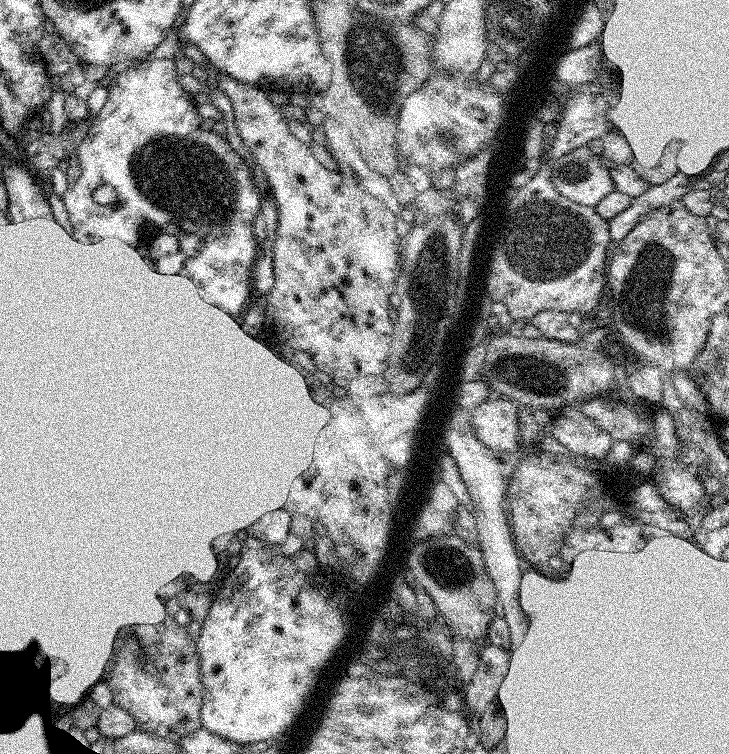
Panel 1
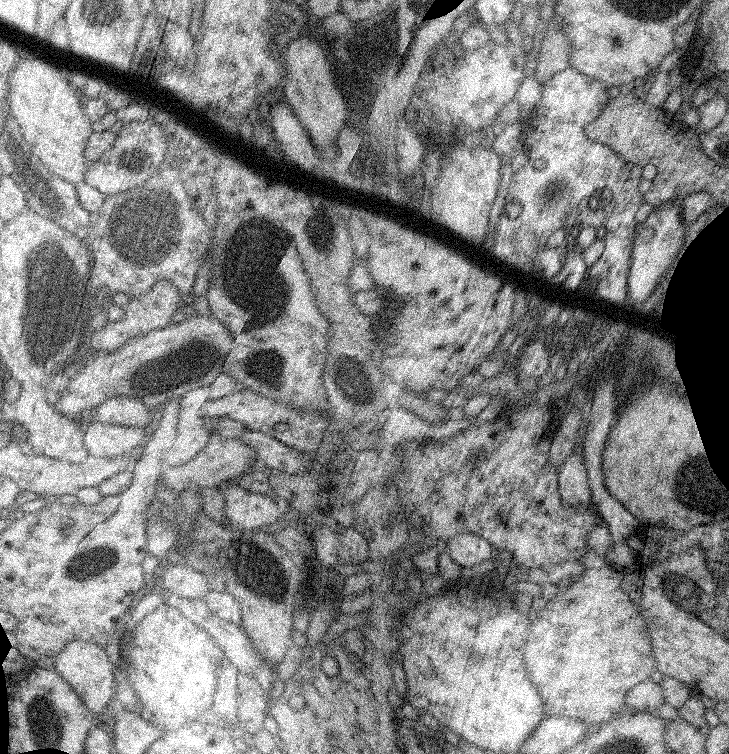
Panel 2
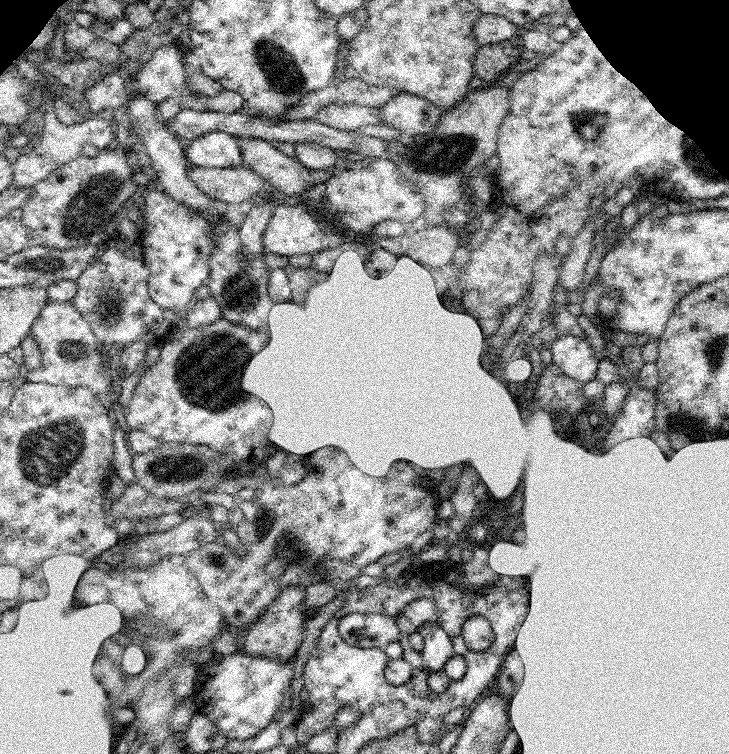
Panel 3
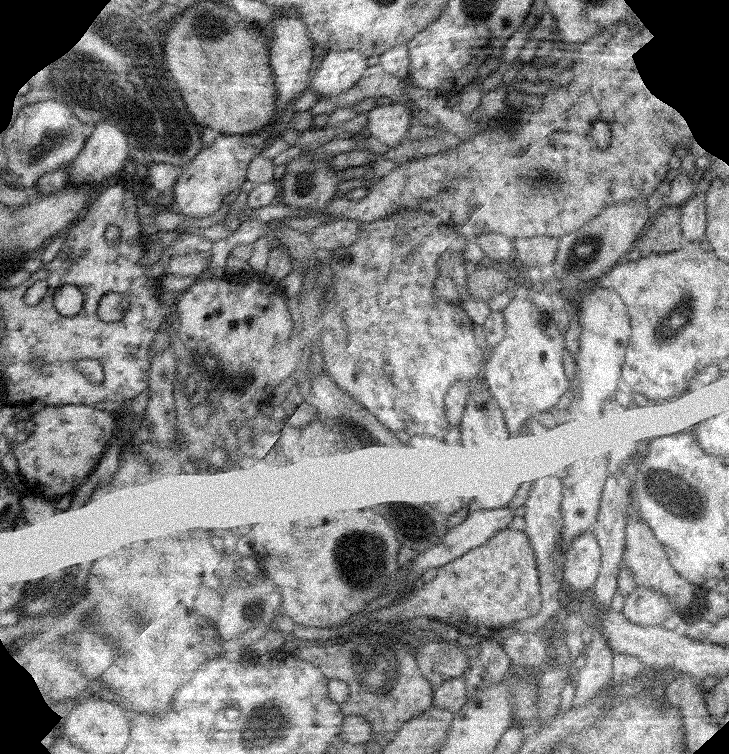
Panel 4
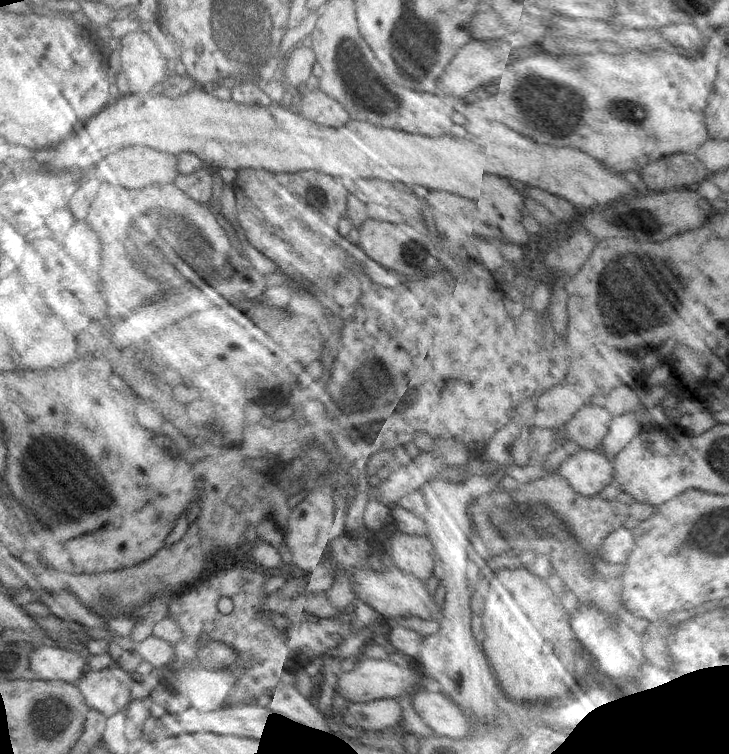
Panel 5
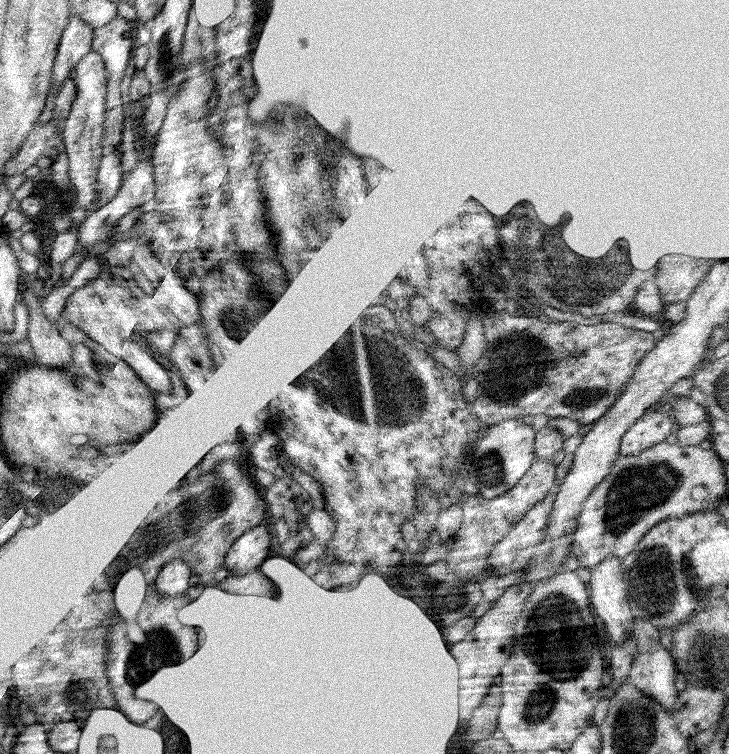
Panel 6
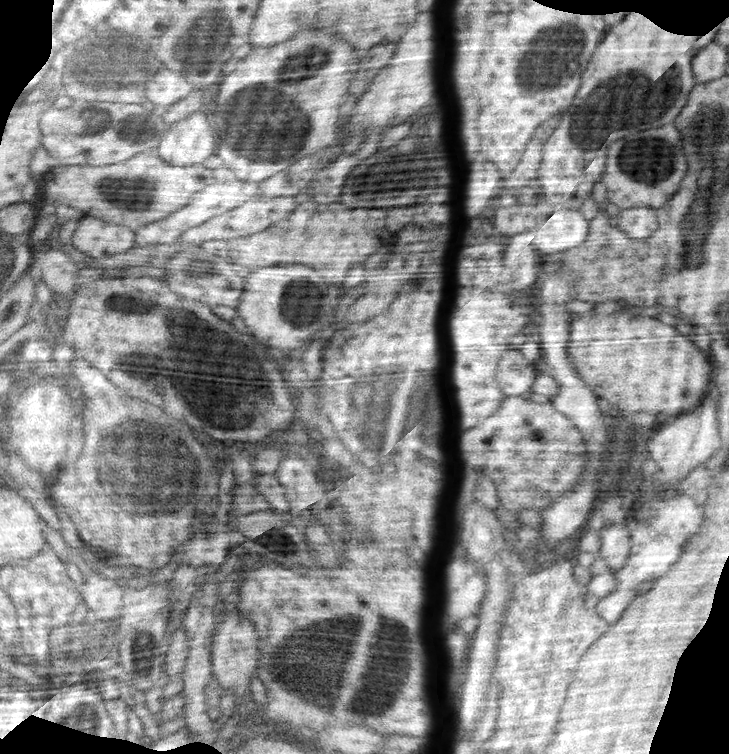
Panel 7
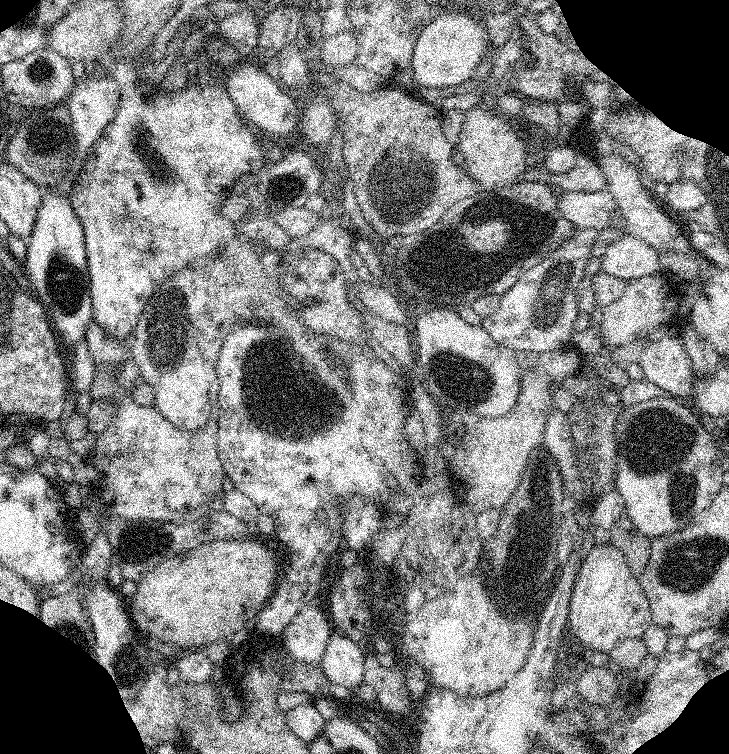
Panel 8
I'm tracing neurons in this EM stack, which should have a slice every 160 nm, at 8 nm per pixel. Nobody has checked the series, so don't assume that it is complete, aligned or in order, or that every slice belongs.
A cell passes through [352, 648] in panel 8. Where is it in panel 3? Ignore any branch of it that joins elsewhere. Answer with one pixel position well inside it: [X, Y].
[576, 358]

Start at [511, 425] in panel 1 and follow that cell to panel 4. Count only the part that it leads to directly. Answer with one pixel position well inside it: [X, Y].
[486, 438]

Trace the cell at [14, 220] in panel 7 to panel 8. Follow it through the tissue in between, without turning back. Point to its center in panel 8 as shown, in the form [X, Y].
[685, 197]

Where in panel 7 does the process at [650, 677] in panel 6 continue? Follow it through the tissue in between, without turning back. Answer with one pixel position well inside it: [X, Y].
[164, 87]

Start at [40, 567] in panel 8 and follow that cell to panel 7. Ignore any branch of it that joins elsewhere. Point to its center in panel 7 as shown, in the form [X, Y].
[664, 527]

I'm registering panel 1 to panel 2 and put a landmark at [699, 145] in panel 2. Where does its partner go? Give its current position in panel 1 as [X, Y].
[15, 150]

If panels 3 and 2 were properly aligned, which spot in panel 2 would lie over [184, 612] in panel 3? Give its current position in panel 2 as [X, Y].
[375, 130]

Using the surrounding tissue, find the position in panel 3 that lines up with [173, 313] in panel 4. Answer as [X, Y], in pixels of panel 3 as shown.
[396, 575]

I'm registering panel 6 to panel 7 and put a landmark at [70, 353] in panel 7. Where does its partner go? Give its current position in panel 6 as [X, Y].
[649, 335]

